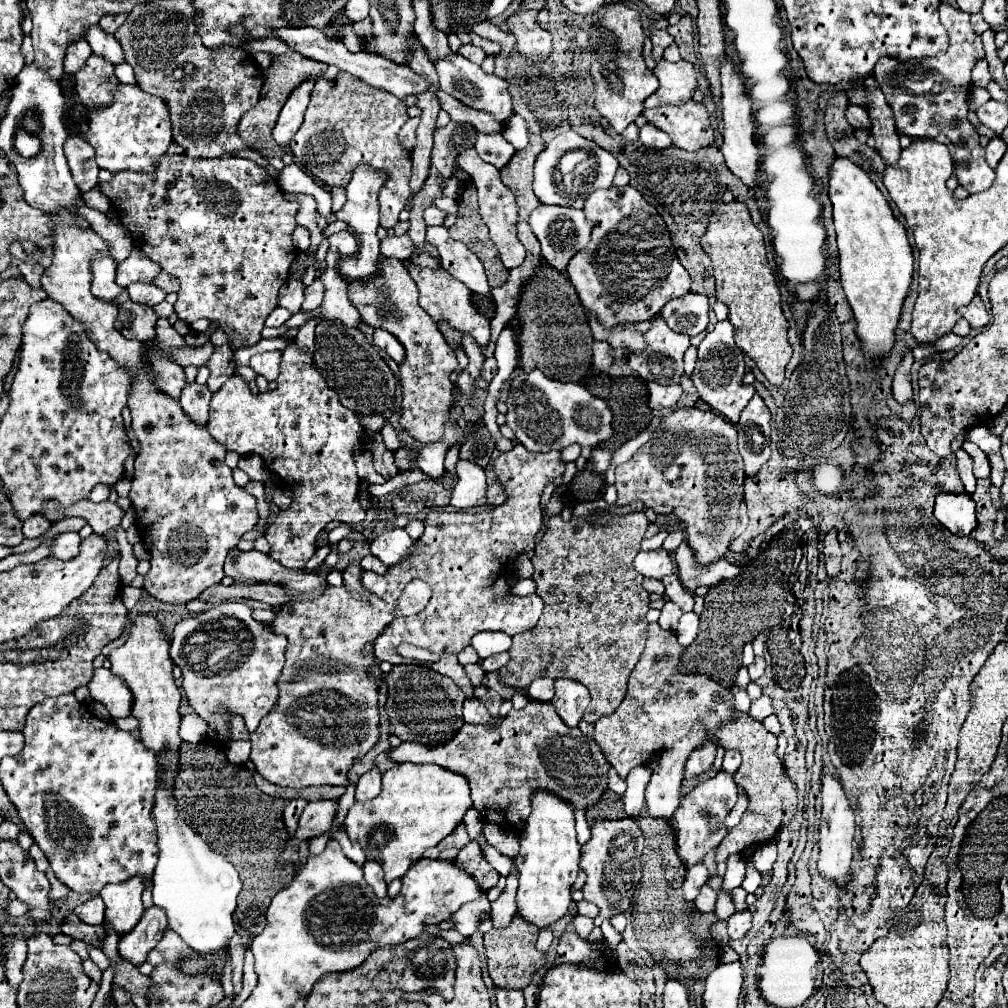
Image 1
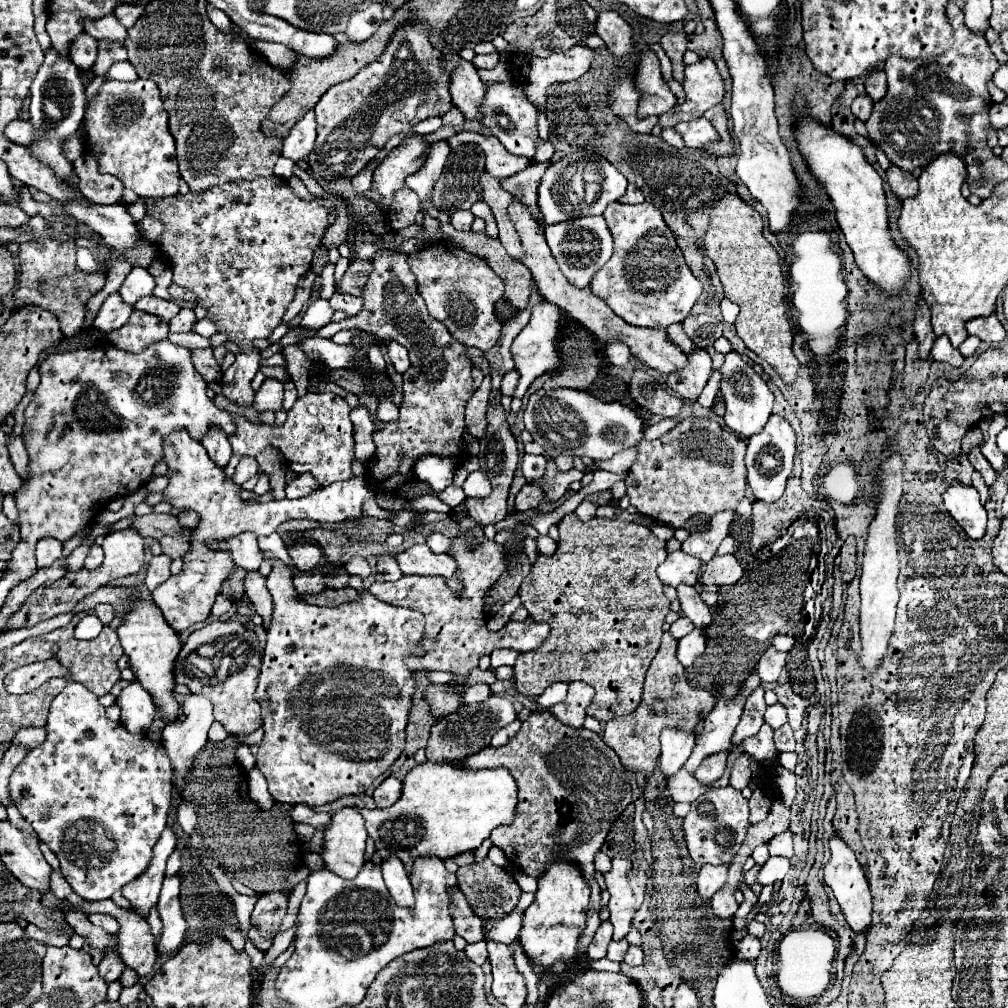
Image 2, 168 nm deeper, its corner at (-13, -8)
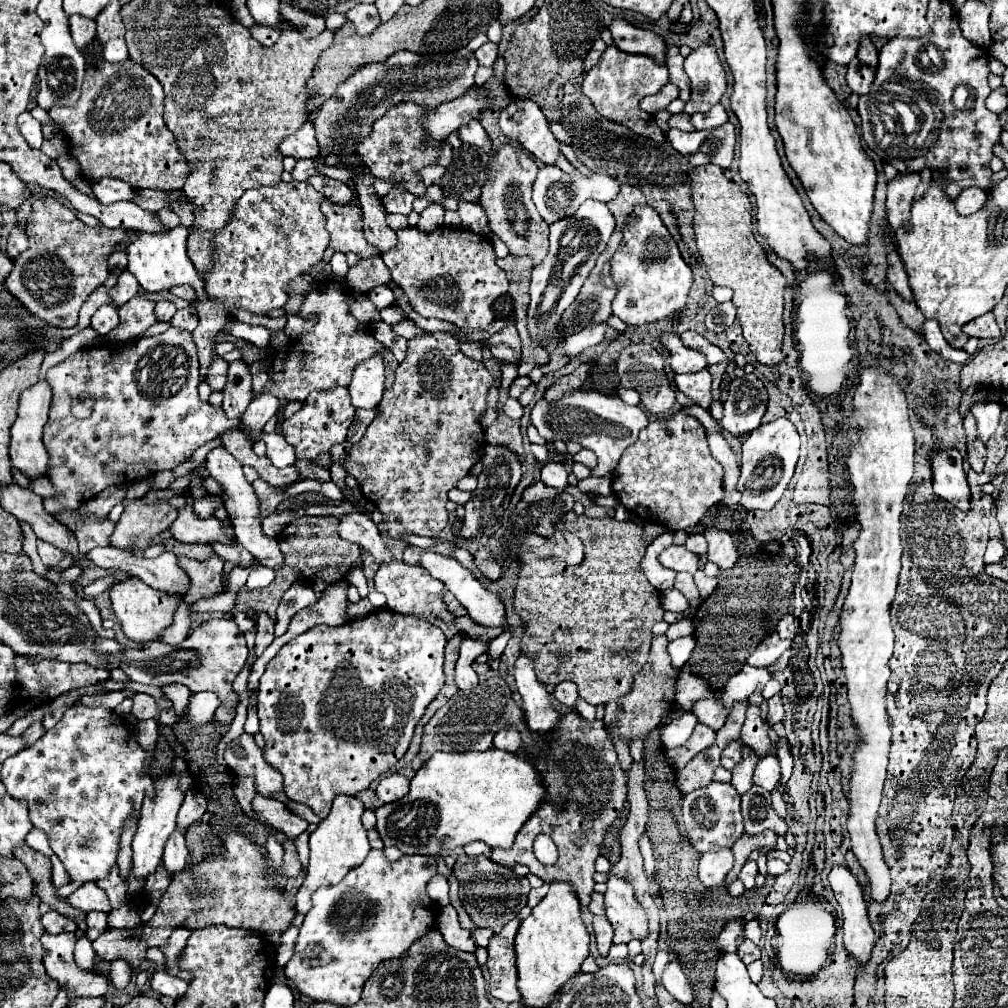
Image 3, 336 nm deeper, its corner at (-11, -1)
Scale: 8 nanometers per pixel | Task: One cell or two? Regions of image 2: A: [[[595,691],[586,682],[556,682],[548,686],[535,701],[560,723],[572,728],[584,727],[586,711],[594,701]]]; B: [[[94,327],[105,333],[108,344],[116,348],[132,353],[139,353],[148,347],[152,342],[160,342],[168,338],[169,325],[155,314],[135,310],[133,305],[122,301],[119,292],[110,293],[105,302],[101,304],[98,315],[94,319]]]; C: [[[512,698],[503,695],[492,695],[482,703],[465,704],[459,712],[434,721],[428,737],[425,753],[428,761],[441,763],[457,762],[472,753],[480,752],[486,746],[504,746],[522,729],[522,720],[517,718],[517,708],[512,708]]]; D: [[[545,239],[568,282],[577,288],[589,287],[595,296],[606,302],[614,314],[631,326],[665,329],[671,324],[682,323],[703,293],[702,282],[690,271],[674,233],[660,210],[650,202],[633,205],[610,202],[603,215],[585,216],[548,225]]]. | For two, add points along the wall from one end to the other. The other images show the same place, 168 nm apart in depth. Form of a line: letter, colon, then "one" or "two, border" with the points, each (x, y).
A: two, border (569, 683), (565, 697), (547, 709)
B: two, border (134, 308), (129, 317), (119, 327), (105, 333)
C: two, border (516, 718), (504, 725), (490, 739), (490, 744)
D: two, border (603, 214), (612, 239), (612, 253), (595, 272), (589, 281), (589, 286)

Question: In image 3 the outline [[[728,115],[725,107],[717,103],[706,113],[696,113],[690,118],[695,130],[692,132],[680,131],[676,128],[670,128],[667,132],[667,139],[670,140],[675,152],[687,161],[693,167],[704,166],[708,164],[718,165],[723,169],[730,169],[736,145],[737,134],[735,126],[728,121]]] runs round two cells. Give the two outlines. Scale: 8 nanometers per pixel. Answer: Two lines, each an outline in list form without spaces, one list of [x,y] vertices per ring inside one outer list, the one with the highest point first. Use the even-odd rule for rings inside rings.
[[[719,102],[706,113],[696,113],[692,115],[690,122],[692,122],[695,130],[704,130],[706,128],[721,127],[721,125],[728,122],[728,118],[725,107]]]
[[[730,121],[721,127],[692,132],[676,128],[669,130],[667,139],[687,164],[693,167],[714,164],[722,167],[722,170],[730,169],[737,142],[735,126]]]

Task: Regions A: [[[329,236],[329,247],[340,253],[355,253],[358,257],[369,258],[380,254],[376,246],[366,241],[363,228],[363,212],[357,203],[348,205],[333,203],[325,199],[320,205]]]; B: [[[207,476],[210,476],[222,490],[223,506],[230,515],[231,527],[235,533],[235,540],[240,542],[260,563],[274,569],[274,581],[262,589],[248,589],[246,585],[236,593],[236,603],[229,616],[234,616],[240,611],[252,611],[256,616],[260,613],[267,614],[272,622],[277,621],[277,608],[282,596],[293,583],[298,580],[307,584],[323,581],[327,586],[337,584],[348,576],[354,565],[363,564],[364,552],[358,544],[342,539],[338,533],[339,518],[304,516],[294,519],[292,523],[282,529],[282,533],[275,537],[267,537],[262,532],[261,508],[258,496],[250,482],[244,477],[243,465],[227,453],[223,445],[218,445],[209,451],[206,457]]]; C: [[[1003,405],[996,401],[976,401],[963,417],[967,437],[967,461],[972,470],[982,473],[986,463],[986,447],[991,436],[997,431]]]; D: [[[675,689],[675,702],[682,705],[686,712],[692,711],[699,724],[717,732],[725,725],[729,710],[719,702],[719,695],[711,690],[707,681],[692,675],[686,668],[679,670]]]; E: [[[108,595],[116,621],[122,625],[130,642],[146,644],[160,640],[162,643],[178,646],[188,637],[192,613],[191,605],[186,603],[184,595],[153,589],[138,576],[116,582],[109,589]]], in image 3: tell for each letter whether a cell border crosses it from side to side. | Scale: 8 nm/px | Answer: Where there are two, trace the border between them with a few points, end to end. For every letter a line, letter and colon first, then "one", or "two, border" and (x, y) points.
A: one
B: two, border (275, 538), (282, 555), (282, 563), (276, 572)
C: two, border (971, 411), (976, 422), (978, 435), (985, 442)
D: two, border (712, 691), (708, 695), (698, 698), (691, 705), (691, 710)
E: two, border (177, 594), (178, 604), (172, 622), (157, 635), (159, 639)

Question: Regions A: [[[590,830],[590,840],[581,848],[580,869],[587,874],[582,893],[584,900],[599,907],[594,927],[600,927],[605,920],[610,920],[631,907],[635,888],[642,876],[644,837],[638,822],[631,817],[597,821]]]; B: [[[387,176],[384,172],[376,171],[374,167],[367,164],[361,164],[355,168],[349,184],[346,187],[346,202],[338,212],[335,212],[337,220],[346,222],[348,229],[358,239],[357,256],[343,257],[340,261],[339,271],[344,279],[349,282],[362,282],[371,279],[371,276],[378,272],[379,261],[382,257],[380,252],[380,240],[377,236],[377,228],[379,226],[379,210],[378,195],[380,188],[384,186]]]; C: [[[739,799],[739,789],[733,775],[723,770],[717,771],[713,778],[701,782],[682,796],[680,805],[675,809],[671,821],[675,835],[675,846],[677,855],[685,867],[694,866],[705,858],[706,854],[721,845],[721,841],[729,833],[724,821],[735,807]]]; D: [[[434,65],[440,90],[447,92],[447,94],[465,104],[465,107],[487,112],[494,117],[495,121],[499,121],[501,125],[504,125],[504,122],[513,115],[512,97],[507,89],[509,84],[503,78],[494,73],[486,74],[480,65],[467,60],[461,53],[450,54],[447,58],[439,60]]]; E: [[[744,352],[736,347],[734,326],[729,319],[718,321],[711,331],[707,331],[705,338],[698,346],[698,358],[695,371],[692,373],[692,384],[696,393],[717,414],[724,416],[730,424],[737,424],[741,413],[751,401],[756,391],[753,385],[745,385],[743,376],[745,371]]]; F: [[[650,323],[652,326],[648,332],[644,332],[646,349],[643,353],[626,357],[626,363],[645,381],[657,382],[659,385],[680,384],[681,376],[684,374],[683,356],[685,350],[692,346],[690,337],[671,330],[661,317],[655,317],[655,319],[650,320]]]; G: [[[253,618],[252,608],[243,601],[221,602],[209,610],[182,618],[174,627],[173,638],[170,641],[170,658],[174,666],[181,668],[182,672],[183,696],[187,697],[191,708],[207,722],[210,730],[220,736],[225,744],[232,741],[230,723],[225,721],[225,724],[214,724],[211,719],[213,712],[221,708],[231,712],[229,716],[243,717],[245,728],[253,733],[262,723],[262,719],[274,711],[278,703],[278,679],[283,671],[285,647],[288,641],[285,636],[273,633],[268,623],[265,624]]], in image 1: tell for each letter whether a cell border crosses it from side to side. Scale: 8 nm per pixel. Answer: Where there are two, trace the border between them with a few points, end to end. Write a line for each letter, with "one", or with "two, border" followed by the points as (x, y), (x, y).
A: one
B: one
C: one
D: one
E: one
F: one
G: one

